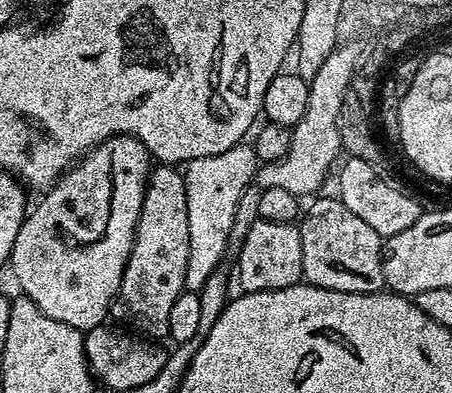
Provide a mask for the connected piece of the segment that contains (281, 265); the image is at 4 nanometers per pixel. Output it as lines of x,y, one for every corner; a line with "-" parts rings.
258,220
236,250
237,281
247,293
275,291
298,284
303,277
303,239
300,228
294,223
271,223

